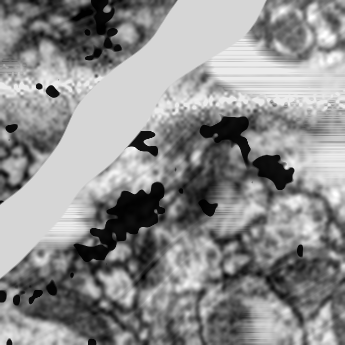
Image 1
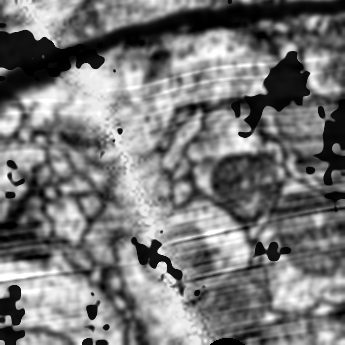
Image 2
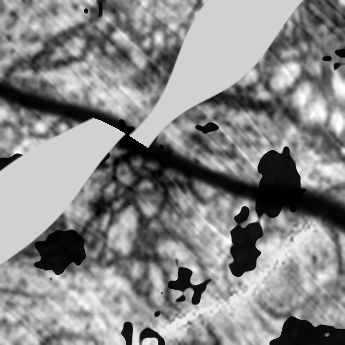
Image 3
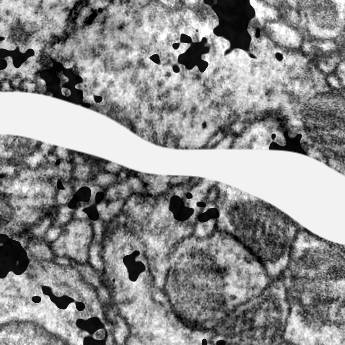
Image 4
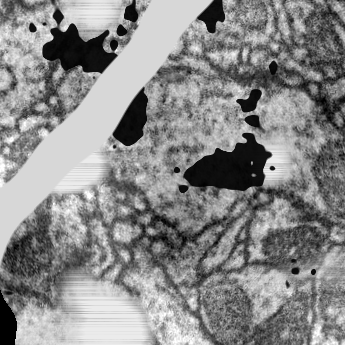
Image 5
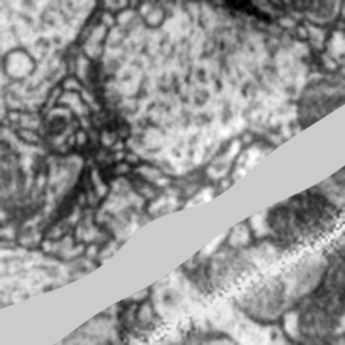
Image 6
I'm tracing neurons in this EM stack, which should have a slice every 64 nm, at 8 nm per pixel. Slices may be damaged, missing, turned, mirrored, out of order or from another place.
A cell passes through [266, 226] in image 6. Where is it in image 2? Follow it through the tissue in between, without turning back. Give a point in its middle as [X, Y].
[227, 161]

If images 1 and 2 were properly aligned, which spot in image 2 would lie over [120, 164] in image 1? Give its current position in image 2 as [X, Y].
[67, 88]

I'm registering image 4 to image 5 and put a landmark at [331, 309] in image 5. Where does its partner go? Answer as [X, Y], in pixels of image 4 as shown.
[306, 302]

